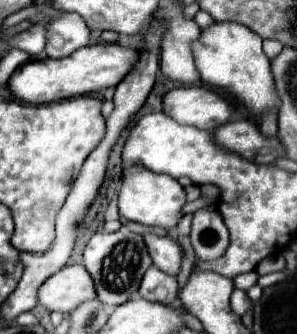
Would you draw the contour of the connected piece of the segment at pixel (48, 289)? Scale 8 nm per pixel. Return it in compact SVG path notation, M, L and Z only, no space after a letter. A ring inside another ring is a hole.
M82 264L62 268L54 276L50 276L50 280L46 280L46 284L42 284L42 288L38 290L38 302L50 312L58 310L62 314L68 314L86 300L94 298L94 280Z

